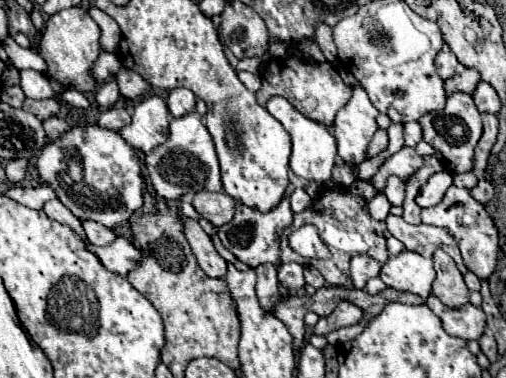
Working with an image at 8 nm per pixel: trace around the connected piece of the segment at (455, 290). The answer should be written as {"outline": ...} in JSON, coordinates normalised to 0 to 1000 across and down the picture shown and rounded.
{"outline":[[[864,659],[856,669],[864,733],[856,743],[856,780],[883,812],[915,812],[927,802],[927,765],[915,749],[915,728],[899,706],[895,685],[875,664]]]}

